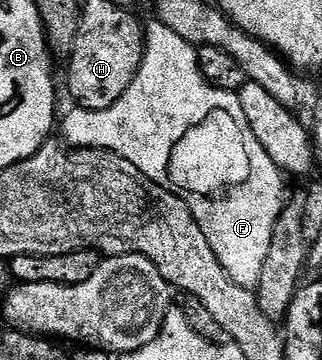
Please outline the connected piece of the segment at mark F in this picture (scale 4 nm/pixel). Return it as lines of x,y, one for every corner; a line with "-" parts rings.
152,19
149,23
146,22
143,62
133,79
133,83
129,83
125,95
121,95
121,99
117,99
117,103
113,103
113,107
108,109
71,107
71,110
64,117
62,114
61,129
62,125
63,137
68,141
66,142
68,146
76,149
107,149
111,153
116,153
118,157
130,163
132,170
140,178
146,179
152,186
154,186
153,184
160,185
161,188
168,189
173,196
180,197
187,204
188,210
186,209
186,212
189,214
190,220
194,221
195,226
202,231
204,239
209,243
213,255
217,255
217,259
229,275
229,279
233,279
233,283
252,291
257,288
261,265
264,262
266,251
269,250
271,235
274,233
277,222
281,217
281,210
285,205
285,191
283,193
283,185
279,182
281,171
273,163
273,159
269,159
265,147
261,147
261,143
257,143
257,139
245,119
245,111
241,111
239,94
221,91
207,84
207,80
203,78
199,70
199,55
196,46
190,45
185,39
181,39
181,35
177,35
177,31
169,31
169,27
165,27
163,22
158,19

